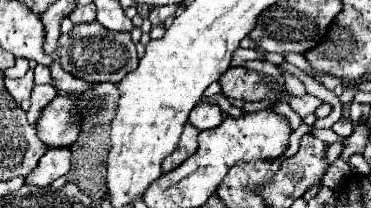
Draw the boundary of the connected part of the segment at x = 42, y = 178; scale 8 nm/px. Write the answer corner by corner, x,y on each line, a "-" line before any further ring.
49,148
37,168
27,176
27,184
29,186
39,186
45,188
49,186
53,180
57,180
59,176
65,176
71,168
71,150
69,148

